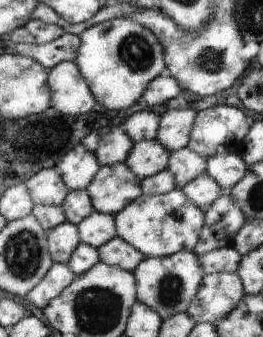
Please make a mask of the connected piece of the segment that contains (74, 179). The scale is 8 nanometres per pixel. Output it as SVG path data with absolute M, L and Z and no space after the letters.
M81 141L63 157L59 168L71 191L82 191L94 183L102 166L98 157Z

